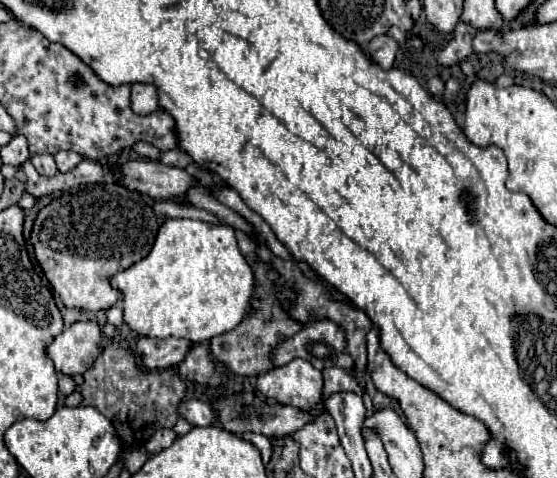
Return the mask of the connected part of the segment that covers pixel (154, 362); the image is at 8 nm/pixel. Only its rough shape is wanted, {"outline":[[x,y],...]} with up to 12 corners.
{"outline":[[137,339],[147,369],[179,365],[189,339]]}

